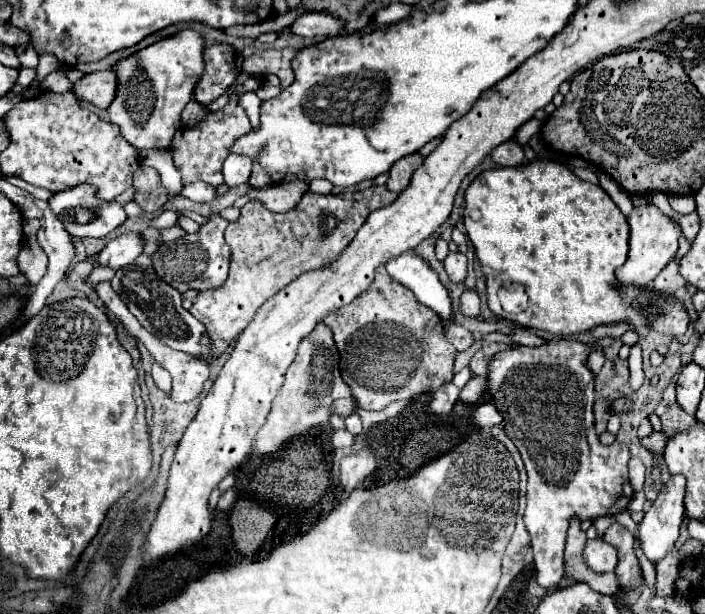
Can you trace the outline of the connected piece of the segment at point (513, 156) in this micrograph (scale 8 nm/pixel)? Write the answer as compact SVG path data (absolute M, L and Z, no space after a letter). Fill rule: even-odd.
M510 139L502 145L498 145L492 151L492 159L496 165L500 167L514 167L514 165L522 165L524 163L524 149L520 147L520 143L516 143L516 139Z

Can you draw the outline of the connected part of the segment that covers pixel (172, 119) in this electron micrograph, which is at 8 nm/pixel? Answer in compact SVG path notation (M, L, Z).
M182 29L166 39L156 41L154 45L118 61L112 69L118 77L116 97L112 105L106 109L110 121L120 127L122 137L136 147L138 151L168 151L172 147L172 135L180 127L180 115L184 107L192 101L192 91L196 89L196 81L200 81L200 73L204 73L204 37L194 29Z

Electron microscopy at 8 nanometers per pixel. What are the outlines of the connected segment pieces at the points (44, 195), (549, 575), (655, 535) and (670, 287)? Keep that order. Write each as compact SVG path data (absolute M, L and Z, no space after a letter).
M6 177L6 179L8 179L8 181L12 181L16 187L20 187L20 189L27 191L36 199L48 200L53 195L53 192L44 188L35 187L25 181L22 181L22 179L16 179L16 177Z
M604 337L596 341L596 345L586 345L574 339L558 339L544 341L540 347L514 347L498 351L490 359L488 367L488 393L494 399L496 409L502 415L502 425L506 435L518 447L522 461L528 471L528 505L524 513L524 523L530 533L530 543L534 551L534 565L538 583L546 589L556 587L564 577L564 541L568 519L578 515L584 519L596 519L602 515L616 515L624 511L634 495L632 485L628 481L628 459L630 451L624 443L602 445L598 435L590 433L594 429L594 379L596 375L586 365L588 355L594 349L604 349L614 343L614 337Z
M672 475L668 483L664 483L662 491L658 493L658 499L652 503L652 507L646 511L644 519L638 523L638 545L644 551L646 559L652 563L658 563L670 549L674 547L678 539L678 529L684 521L684 485L686 479L682 475Z
M680 257L672 259L672 261L664 267L664 271L662 271L662 273L654 279L654 283L652 283L652 287L654 287L656 293L674 295L676 291L680 291L680 289L686 285L684 277L678 273L678 271L680 271L678 267L680 267Z

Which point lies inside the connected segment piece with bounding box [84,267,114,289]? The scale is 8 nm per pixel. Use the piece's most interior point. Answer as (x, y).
(99, 274)

